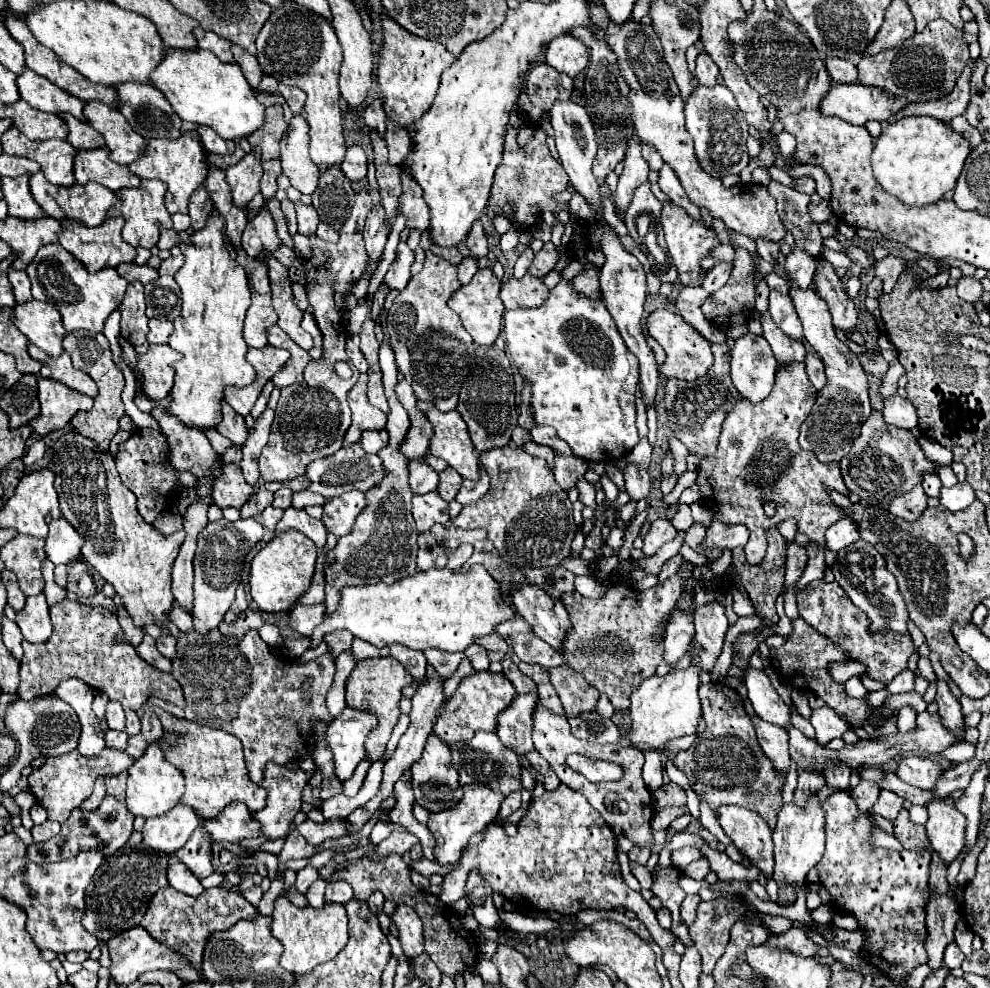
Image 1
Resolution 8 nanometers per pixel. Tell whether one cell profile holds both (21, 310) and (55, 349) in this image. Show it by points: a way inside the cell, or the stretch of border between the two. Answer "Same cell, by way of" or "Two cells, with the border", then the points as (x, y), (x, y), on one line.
Same cell, by way of (41, 326)

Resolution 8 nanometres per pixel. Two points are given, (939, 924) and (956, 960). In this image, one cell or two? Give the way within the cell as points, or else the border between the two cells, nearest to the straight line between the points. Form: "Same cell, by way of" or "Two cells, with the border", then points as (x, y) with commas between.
Two cells, with the border (943, 965), (943, 956), (946, 947), (950, 943), (954, 942)

